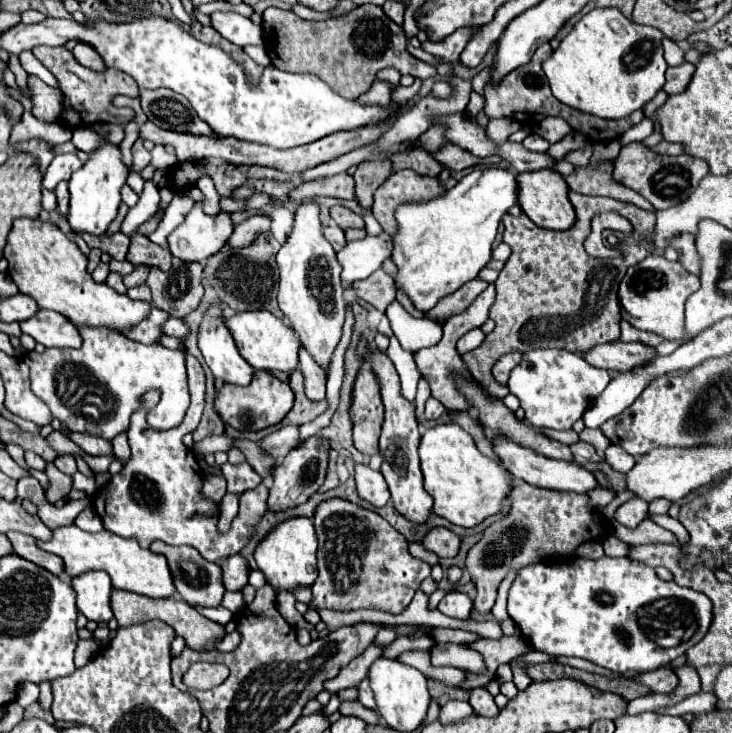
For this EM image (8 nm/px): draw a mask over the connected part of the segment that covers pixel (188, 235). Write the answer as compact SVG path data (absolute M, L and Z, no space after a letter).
M200 205L184 217L184 221L168 235L168 249L180 261L206 261L218 253L232 233L232 221L226 213L210 217Z

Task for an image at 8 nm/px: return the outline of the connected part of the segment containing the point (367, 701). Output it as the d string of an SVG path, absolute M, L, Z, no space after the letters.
M368 677L362 679L362 683L358 685L358 697L356 697L358 703L362 703L366 709L376 709L376 701L372 697L372 689L368 685Z

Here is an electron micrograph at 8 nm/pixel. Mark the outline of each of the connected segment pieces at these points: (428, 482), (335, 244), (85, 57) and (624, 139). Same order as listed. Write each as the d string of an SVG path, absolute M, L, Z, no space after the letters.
M458 423L436 425L422 433L420 469L424 473L424 489L434 497L432 511L458 527L476 527L486 517L500 513L502 501L512 491L510 473L494 459L482 455Z
M330 223L330 225L324 229L324 237L326 237L326 241L332 245L334 251L340 251L340 249L346 245L344 231L340 231L334 223Z
M78 43L78 45L72 49L72 55L76 57L76 61L78 61L80 65L84 65L84 67L88 67L88 69L94 69L94 71L104 71L104 69L106 69L106 67L104 67L104 61L98 57L98 53L96 53L92 47L84 45L84 43Z
M644 119L642 123L630 127L628 131L624 131L624 133L620 135L620 145L624 147L624 145L628 145L628 143L642 141L642 139L646 139L652 131L654 131L654 123L652 123L652 119Z

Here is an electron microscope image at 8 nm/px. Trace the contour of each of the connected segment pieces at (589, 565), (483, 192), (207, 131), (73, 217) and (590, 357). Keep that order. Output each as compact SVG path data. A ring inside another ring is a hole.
M602 557L598 561L566 559L540 561L520 571L508 595L508 615L516 621L522 637L546 655L580 657L610 671L654 671L672 663L678 655L696 645L710 629L712 601L694 589L662 581L652 567L628 557Z
M490 167L474 169L452 189L430 201L398 205L394 211L398 231L392 237L394 249L390 255L398 269L394 287L406 293L418 311L428 313L440 299L478 277L492 257L492 241L500 219L516 203L516 193L516 173Z
M156 89L156 91L140 91L140 107L146 117L160 129L176 131L176 133L190 133L190 135L206 135L218 137L212 129L196 115L188 101L170 91L170 89Z
M102 139L102 147L90 153L90 161L72 173L70 185L70 211L68 211L68 225L72 233L90 233L90 235L104 235L108 225L114 221L118 207L120 207L120 187L126 183L128 169L120 161L120 149L110 145Z
M622 341L596 345L584 351L584 361L588 361L592 367L614 371L614 373L624 373L628 369L648 363L654 357L656 353L652 347L640 343L622 343Z

